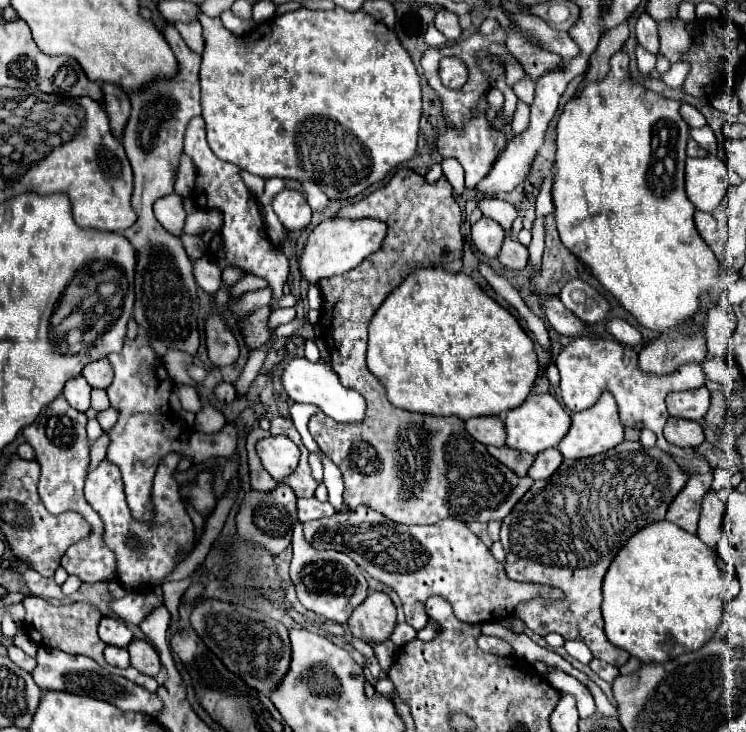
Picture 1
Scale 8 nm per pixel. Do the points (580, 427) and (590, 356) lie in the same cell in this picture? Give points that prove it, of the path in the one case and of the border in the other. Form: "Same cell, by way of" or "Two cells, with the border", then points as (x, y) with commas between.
Two cells, with the border (571, 413), (578, 413), (579, 411), (589, 409), (589, 407), (597, 403), (604, 392), (611, 392), (618, 407), (620, 422), (624, 428)

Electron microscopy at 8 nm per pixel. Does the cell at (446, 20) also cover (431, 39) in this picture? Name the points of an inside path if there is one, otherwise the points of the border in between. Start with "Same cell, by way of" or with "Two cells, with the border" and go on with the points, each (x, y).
Two cells, with the border (434, 22), (435, 27), (443, 35), (446, 36), (449, 42)

